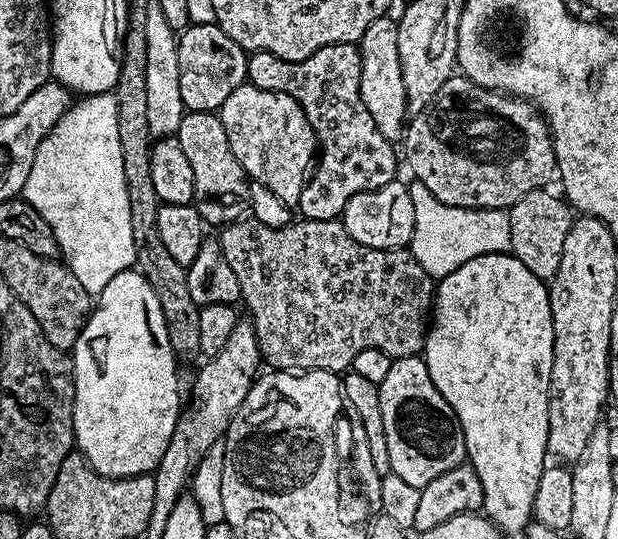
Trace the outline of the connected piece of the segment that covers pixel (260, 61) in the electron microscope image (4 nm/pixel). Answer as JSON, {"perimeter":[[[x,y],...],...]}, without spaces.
{"perimeter":[[[358,43],[330,44],[317,50],[304,60],[286,60],[277,58],[277,54],[268,52],[252,52],[247,57],[246,83],[257,86],[261,90],[273,90],[281,94],[289,94],[301,106],[309,126],[315,131],[317,141],[317,163],[315,171],[307,179],[305,190],[301,190],[301,198],[297,212],[304,220],[338,220],[345,210],[345,202],[353,198],[353,194],[375,192],[381,186],[392,183],[395,176],[395,148],[392,141],[377,130],[377,122],[373,122],[373,114],[365,110],[365,102],[361,98],[361,54]]]}

